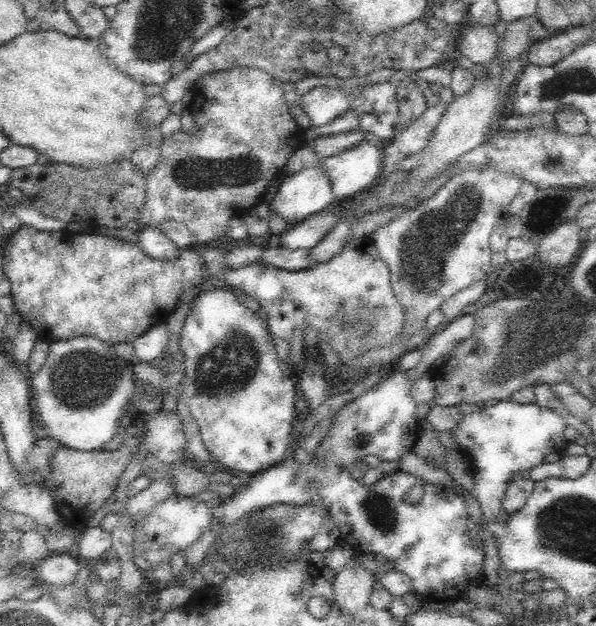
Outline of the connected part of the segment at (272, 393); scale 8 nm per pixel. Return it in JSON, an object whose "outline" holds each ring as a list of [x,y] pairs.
{"outline":[[[226,287],[199,290],[189,308],[179,341],[186,365],[186,377],[180,385],[184,391],[181,401],[186,402],[199,425],[211,461],[221,469],[240,469],[246,475],[280,465],[286,460],[284,453],[288,449],[294,421],[296,388],[292,379],[282,373],[267,321],[253,313],[246,304],[242,305],[231,289]]]}

